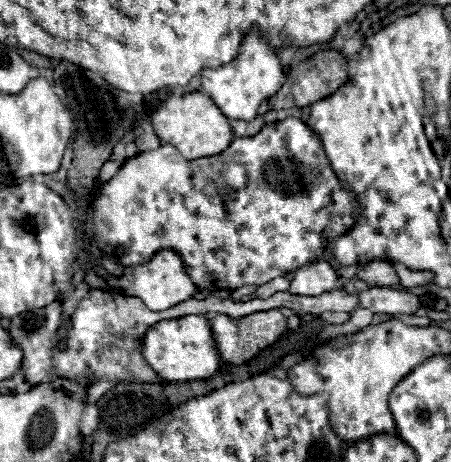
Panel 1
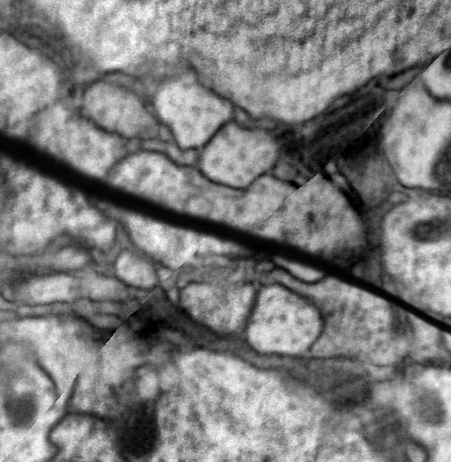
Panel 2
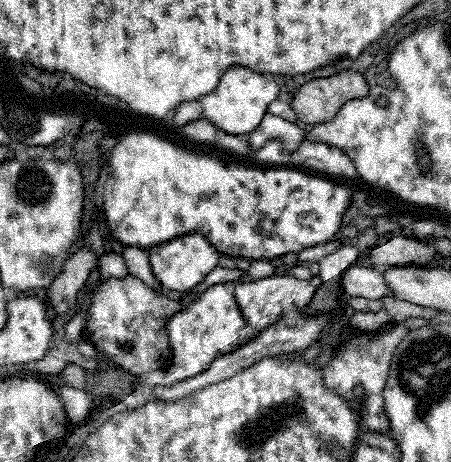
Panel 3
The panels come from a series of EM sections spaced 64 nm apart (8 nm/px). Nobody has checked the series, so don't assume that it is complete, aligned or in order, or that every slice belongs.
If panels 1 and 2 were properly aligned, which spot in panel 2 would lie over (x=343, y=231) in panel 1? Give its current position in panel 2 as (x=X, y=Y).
(x=108, y=215)

